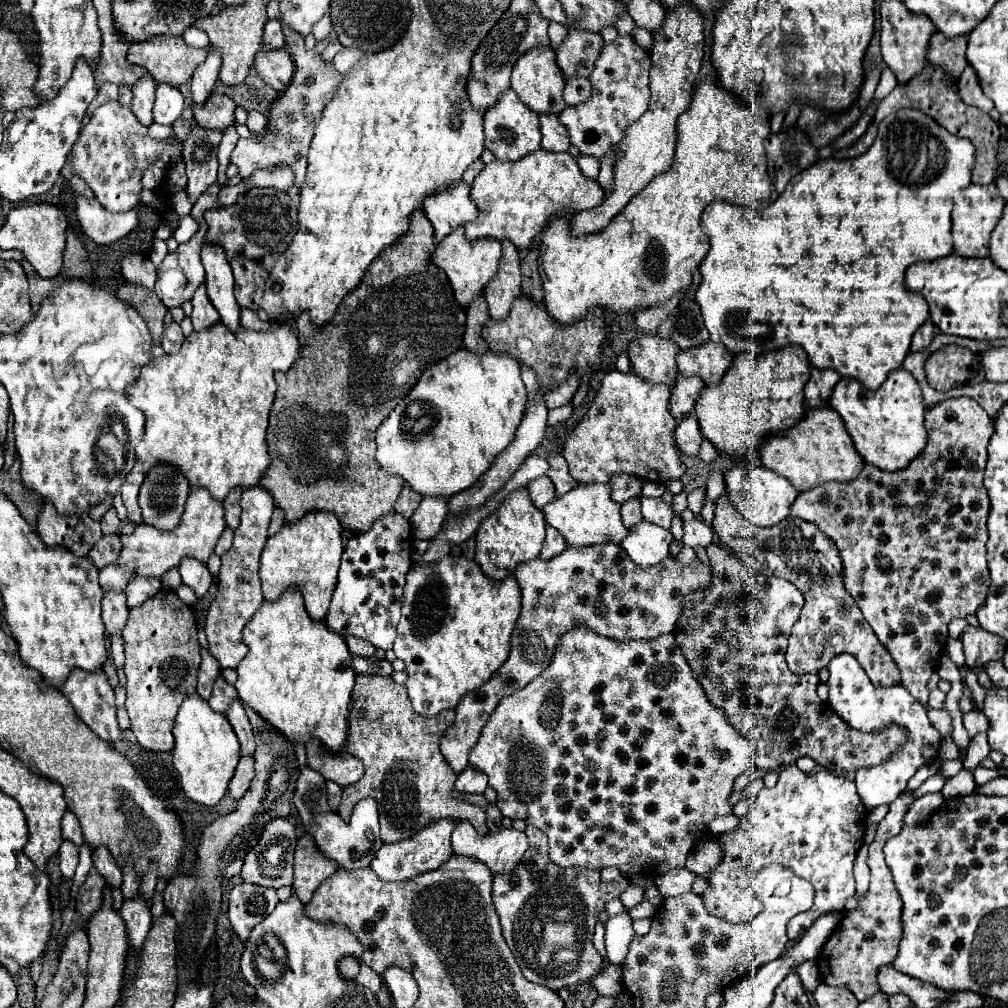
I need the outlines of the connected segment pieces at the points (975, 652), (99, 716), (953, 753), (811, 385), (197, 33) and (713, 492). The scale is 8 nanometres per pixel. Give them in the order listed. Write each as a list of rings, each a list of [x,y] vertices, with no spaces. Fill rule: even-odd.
[[[967,626],[961,634],[963,650],[965,650],[965,666],[971,670],[983,668],[989,660],[1001,660],[1007,648],[1007,640],[995,636],[981,626]]]
[[[73,668],[73,672],[69,674],[69,678],[65,680],[65,684],[61,686],[61,692],[67,696],[67,700],[73,704],[77,716],[103,740],[113,742],[121,738],[121,730],[117,726],[117,716],[115,716],[115,692],[107,680],[107,674],[103,668],[97,668],[97,672],[87,672],[81,668]]]
[[[949,736],[949,738],[945,738],[945,740],[941,742],[939,756],[941,756],[943,760],[947,760],[947,758],[961,758],[961,754],[959,754],[959,748],[957,748],[957,744],[953,742],[953,738],[951,738],[951,736]]]
[[[811,370],[811,378],[805,386],[805,400],[809,406],[829,406],[829,396],[833,392],[833,384],[837,384],[841,376],[835,370]]]
[[[191,26],[191,28],[187,28],[185,32],[183,32],[183,38],[187,40],[187,44],[191,44],[191,46],[197,46],[197,48],[209,48],[209,40],[207,40],[207,34],[205,32],[201,32],[199,28],[195,28],[195,26]]]
[[[711,472],[709,478],[707,478],[707,498],[715,500],[719,498],[721,494],[725,494],[725,480],[723,480],[723,474],[721,472]]]

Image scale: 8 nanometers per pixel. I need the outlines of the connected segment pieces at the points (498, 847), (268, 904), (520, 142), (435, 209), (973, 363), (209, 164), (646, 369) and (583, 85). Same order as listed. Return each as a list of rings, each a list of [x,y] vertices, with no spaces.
[[[467,820],[455,824],[451,844],[455,854],[481,860],[493,874],[511,872],[529,848],[527,836],[521,830],[501,828],[499,832],[489,832],[481,836]]]
[[[239,884],[229,894],[229,920],[241,940],[247,940],[251,930],[273,912],[279,898],[273,888],[257,884]]]
[[[505,90],[495,106],[485,112],[485,148],[489,148],[501,160],[519,160],[541,146],[539,116],[529,110],[513,90]]]
[[[463,180],[445,188],[443,192],[433,192],[423,202],[423,212],[435,228],[435,240],[453,232],[457,226],[477,218],[477,204],[473,204],[471,188]]]
[[[949,344],[931,352],[925,362],[927,382],[935,390],[949,390],[957,384],[965,384],[979,372],[979,368],[979,356],[957,344]]]
[[[193,126],[191,134],[183,142],[183,160],[187,166],[187,192],[195,202],[209,184],[217,180],[217,148],[221,132]]]
[[[639,332],[629,344],[629,360],[635,374],[645,380],[667,384],[669,388],[677,378],[677,356],[679,348],[673,340],[661,340],[657,334]]]
[[[567,78],[567,84],[565,84],[565,90],[563,90],[563,98],[569,106],[575,106],[575,104],[581,104],[589,98],[589,92],[591,92],[591,84],[587,78]]]

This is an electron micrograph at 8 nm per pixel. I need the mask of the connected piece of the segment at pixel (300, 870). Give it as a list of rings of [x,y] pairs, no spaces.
[[[303,834],[295,848],[295,880],[293,890],[307,904],[319,884],[337,870],[337,862],[325,858],[311,834]]]

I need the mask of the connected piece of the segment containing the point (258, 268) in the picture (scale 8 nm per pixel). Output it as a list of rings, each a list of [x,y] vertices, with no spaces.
[[[237,254],[231,260],[231,268],[235,274],[235,298],[239,306],[257,310],[261,306],[265,280],[269,278],[269,272],[251,258],[245,258]]]

